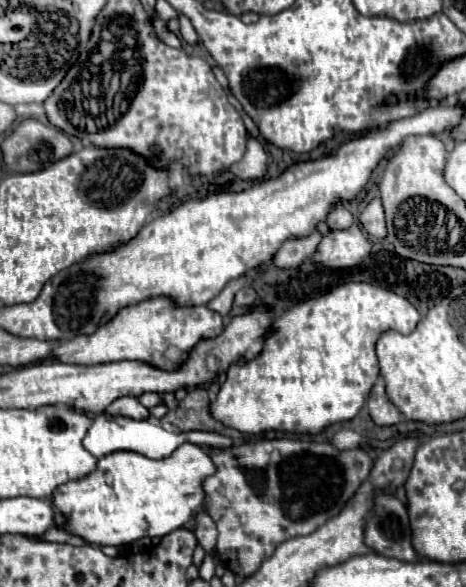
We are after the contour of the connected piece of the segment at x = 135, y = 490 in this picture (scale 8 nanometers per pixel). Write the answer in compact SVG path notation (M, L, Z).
M193 443L179 445L179 449L175 449L175 453L171 453L165 459L149 459L131 451L115 451L107 457L101 457L97 461L97 469L91 475L59 485L53 491L51 505L55 505L59 513L67 513L67 517L71 517L71 521L63 525L67 533L81 537L95 547L105 547L105 545L119 547L133 543L141 537L165 537L171 531L183 527L203 503L201 483L205 481L205 477L213 473L215 473L215 465L209 453Z

